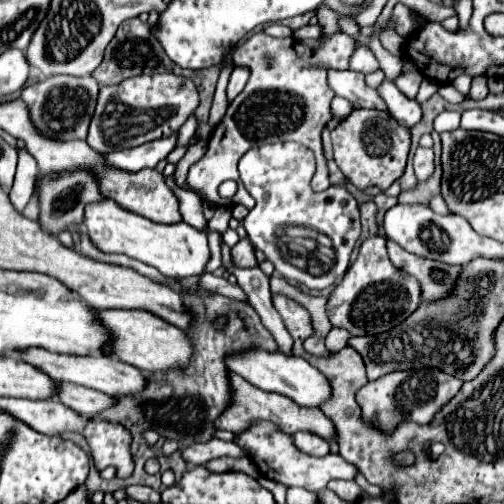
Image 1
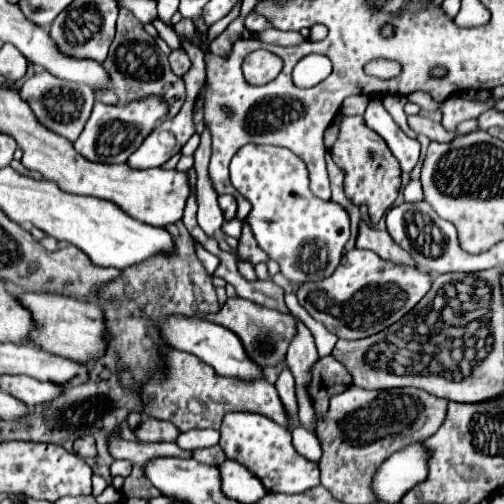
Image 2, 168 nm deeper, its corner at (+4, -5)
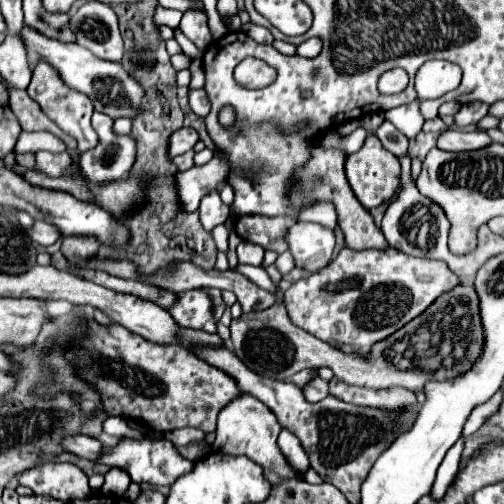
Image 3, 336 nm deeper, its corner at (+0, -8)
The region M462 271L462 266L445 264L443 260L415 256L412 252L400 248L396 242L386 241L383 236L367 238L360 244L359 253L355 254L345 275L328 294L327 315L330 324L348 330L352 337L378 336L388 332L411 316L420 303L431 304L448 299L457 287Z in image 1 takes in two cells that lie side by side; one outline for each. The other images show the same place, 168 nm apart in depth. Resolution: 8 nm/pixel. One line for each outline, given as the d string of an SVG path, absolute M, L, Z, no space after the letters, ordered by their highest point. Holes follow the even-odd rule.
M386 238L365 239L342 279L328 294L327 315L333 327L348 330L352 337L378 336L402 324L420 306L420 287L416 278L392 264Z
M386 241L386 248L392 264L417 279L420 287L420 303L443 302L457 287L463 271L462 266L415 256L393 241Z

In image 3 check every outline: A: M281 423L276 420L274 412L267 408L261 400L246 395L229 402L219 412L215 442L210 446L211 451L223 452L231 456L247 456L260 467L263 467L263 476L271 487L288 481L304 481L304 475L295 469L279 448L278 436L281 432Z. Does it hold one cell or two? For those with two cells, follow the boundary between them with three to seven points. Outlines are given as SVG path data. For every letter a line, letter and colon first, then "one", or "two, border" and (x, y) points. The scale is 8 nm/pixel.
A: one

